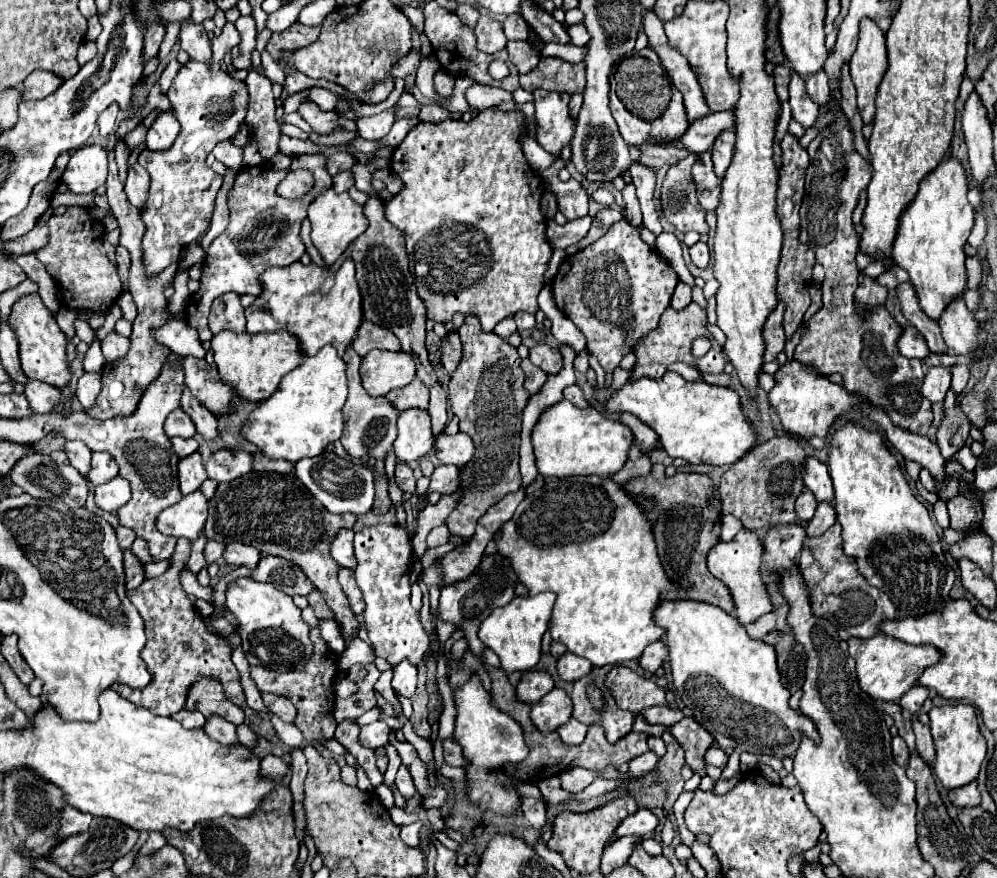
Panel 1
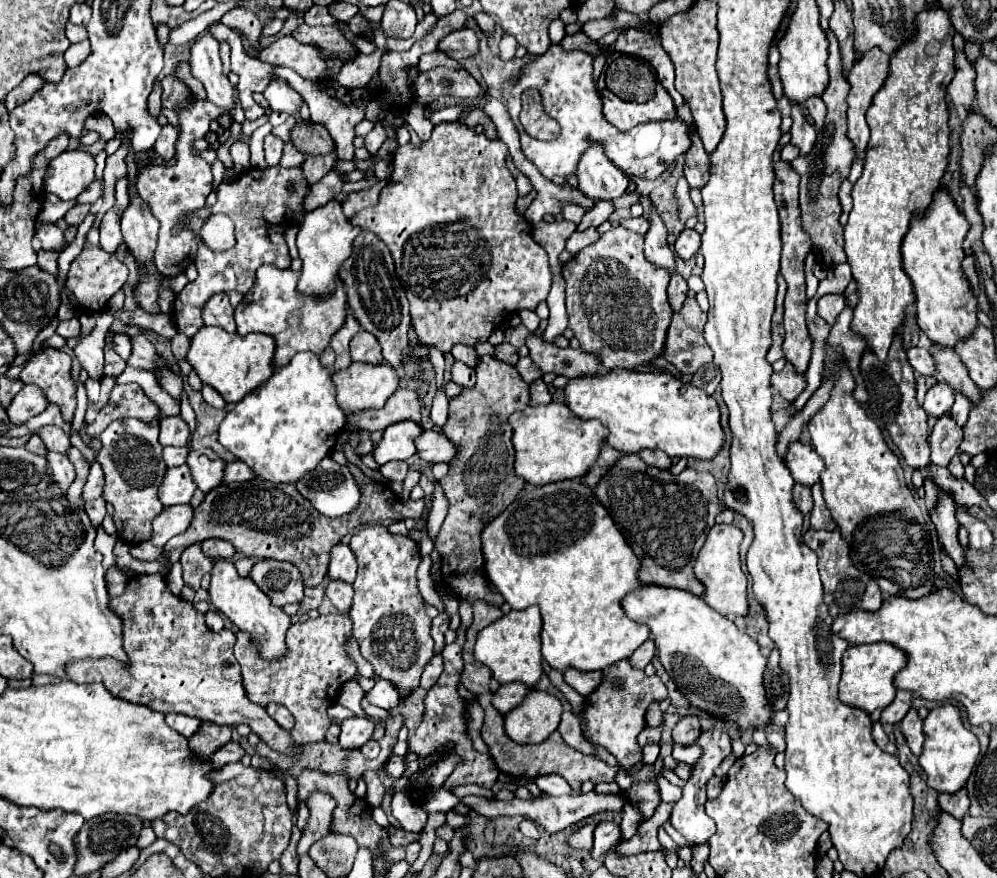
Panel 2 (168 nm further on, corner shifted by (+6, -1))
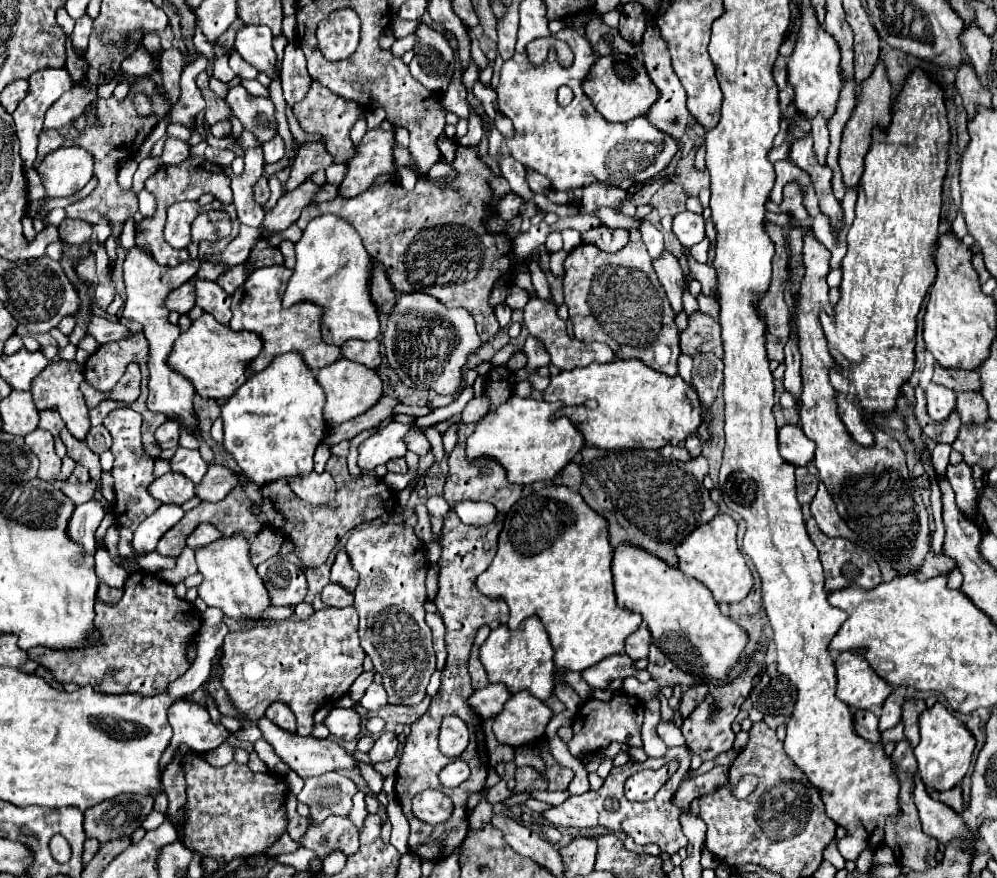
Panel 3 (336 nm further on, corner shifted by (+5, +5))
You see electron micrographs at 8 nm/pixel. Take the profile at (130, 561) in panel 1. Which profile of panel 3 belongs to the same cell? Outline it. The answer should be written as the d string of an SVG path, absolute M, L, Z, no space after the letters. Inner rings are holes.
M100 583L98 599L106 601L106 603L116 603L116 601L120 601L120 597L122 597L122 589L116 589L116 587L110 587L106 583Z

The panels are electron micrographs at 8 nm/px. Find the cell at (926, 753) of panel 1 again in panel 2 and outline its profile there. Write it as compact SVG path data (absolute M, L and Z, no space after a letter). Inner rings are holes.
M911 707L909 713L903 717L903 721L899 725L901 725L901 731L903 731L903 735L905 735L907 745L911 747L911 751L915 755L921 755L923 741L925 741L925 733L923 733L923 721L917 715L917 709Z

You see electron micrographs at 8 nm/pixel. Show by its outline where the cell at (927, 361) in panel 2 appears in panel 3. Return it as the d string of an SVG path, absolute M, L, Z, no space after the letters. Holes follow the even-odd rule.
M934 365L934 383L950 387L954 391L978 391L978 373L976 371L958 371L958 369L948 369L942 365Z

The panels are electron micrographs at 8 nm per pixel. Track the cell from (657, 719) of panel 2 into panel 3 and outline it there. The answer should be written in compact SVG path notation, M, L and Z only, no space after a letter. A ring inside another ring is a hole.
M612 655L604 659L602 663L596 663L594 667L582 671L582 679L596 689L606 689L606 685L614 679L625 679L635 676L641 683L651 679L647 670L637 670L632 667L632 661L626 655Z

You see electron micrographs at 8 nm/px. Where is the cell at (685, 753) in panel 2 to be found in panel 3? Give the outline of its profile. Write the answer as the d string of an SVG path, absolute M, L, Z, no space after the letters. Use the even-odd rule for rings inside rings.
M660 721L658 723L658 735L660 735L660 739L668 745L668 747L682 747L686 741L684 741L684 735L682 735L682 731L674 725L674 723L664 723L664 721Z

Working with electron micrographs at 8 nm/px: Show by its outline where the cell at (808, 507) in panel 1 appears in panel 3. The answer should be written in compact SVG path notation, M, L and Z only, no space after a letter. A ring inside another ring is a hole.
M798 467L796 469L796 485L798 485L798 501L802 505L810 505L816 495L818 477L812 475L806 467Z

